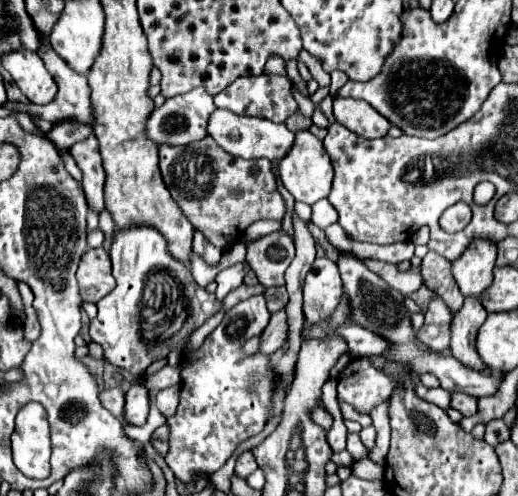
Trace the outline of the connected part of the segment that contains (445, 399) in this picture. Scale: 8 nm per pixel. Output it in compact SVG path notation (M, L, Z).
M417 384L415 392L417 392L417 396L423 398L425 402L431 402L431 404L443 408L443 410L447 410L449 404L451 404L451 392L449 392L449 390L443 390L441 386L437 386L437 388L427 388L427 386L423 386L423 384Z

